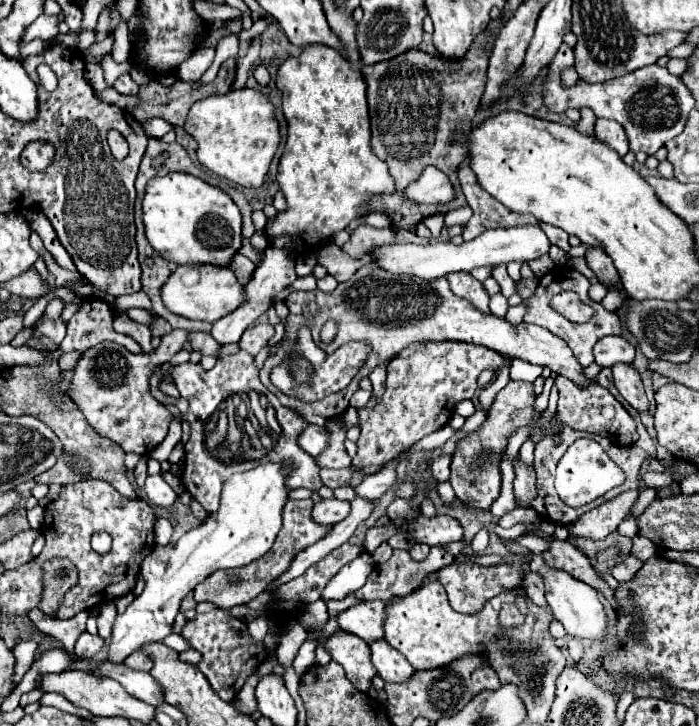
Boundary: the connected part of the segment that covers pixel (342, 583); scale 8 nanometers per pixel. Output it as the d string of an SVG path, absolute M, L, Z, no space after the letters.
M364 553L364 555L360 555L358 559L346 563L346 565L328 581L328 585L324 587L320 599L328 603L328 601L344 599L346 595L358 591L358 589L366 583L366 579L368 579L368 575L370 575L370 571L372 571L372 565L374 565L374 559L372 559L370 553Z

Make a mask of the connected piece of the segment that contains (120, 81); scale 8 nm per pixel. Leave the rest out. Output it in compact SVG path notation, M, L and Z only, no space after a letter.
M124 73L112 85L120 95L138 95L138 85L132 81L129 73Z

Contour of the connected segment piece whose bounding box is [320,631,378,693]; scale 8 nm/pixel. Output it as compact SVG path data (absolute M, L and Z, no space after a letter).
M338 631L330 639L320 637L320 645L324 645L332 659L344 667L346 677L358 691L370 691L372 679L378 675L378 671L370 663L370 647L364 639L358 639L346 631Z

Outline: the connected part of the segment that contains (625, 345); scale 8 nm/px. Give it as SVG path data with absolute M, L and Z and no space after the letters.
M604 337L594 345L596 363L602 367L612 367L616 363L634 363L636 349L622 337Z

